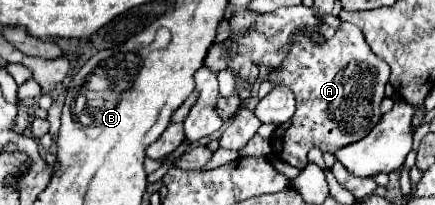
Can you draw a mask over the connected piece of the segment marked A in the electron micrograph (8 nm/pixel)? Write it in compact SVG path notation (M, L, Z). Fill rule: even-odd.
M341 23L325 45L311 43L307 35L295 35L285 63L279 65L277 73L269 75L269 81L279 81L277 85L289 87L297 99L297 111L291 121L271 135L273 153L281 153L281 161L303 169L309 149L319 147L321 151L335 153L363 139L381 119L379 105L385 97L383 89L387 79L387 63L371 51L359 27L351 23Z

